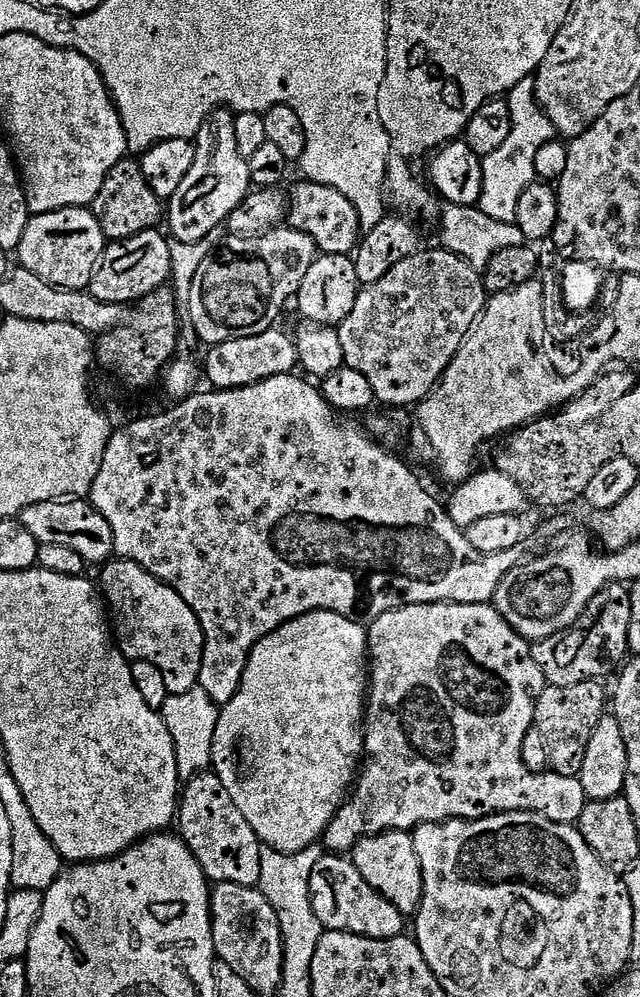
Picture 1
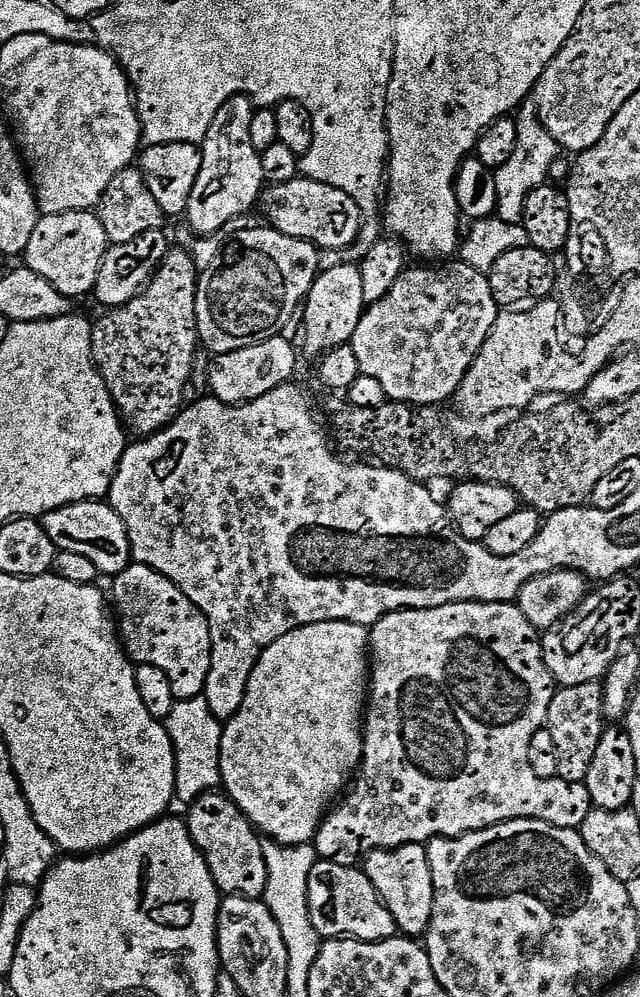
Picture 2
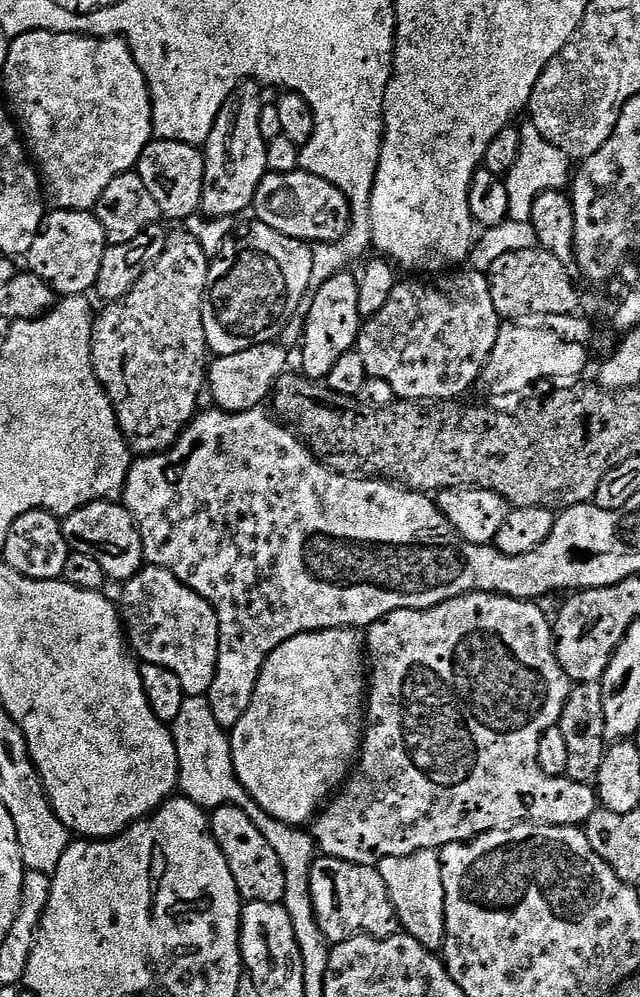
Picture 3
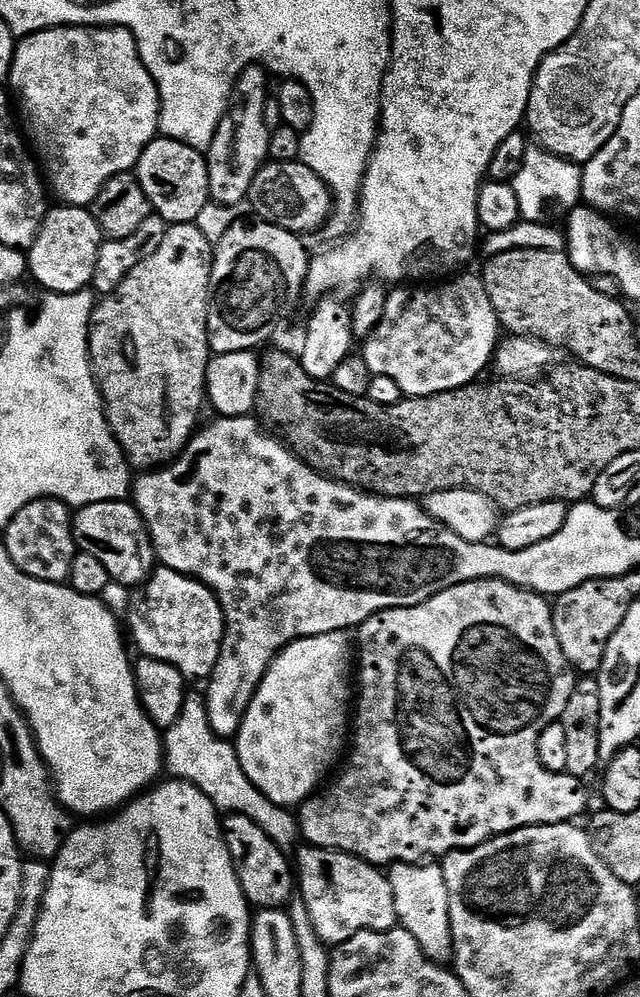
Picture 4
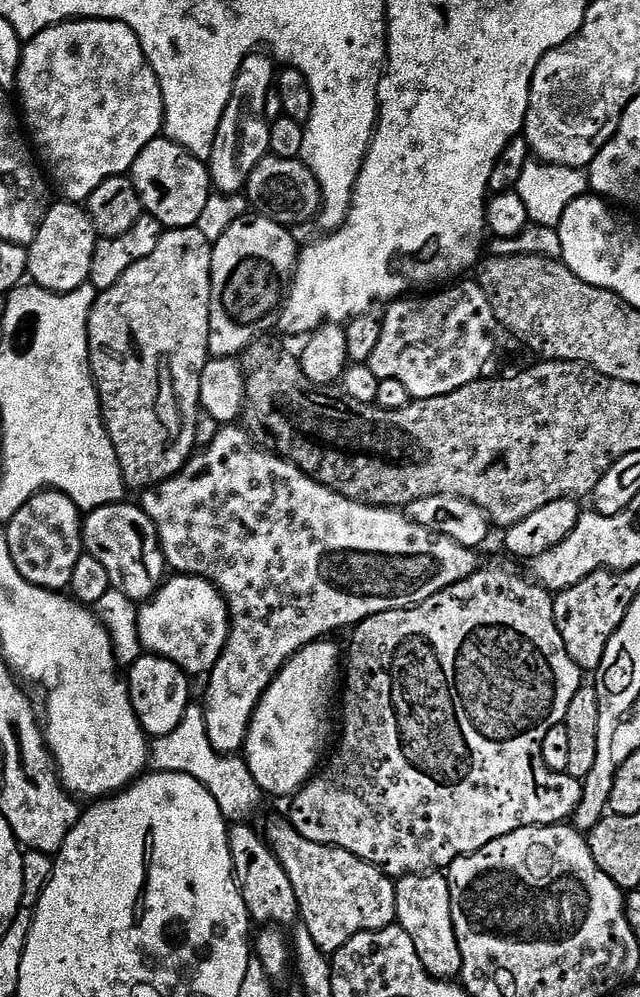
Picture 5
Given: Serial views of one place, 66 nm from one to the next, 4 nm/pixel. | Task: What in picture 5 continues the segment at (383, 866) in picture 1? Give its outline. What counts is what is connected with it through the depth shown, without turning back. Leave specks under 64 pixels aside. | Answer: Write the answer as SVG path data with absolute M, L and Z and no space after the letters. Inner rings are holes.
M421 874L402 876L395 881L396 924L410 934L422 958L422 966L439 980L455 981L462 970L462 950L458 948L458 938L454 934L454 918L450 902L450 886L447 875Z

